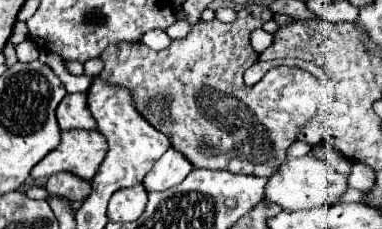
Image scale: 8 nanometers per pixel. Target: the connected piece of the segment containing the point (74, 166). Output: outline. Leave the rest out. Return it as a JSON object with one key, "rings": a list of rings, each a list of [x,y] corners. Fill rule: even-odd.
{"rings":[[[61,130],[61,142],[41,162],[35,164],[31,178],[49,178],[57,172],[73,172],[91,180],[103,162],[107,142],[97,130]]]}

